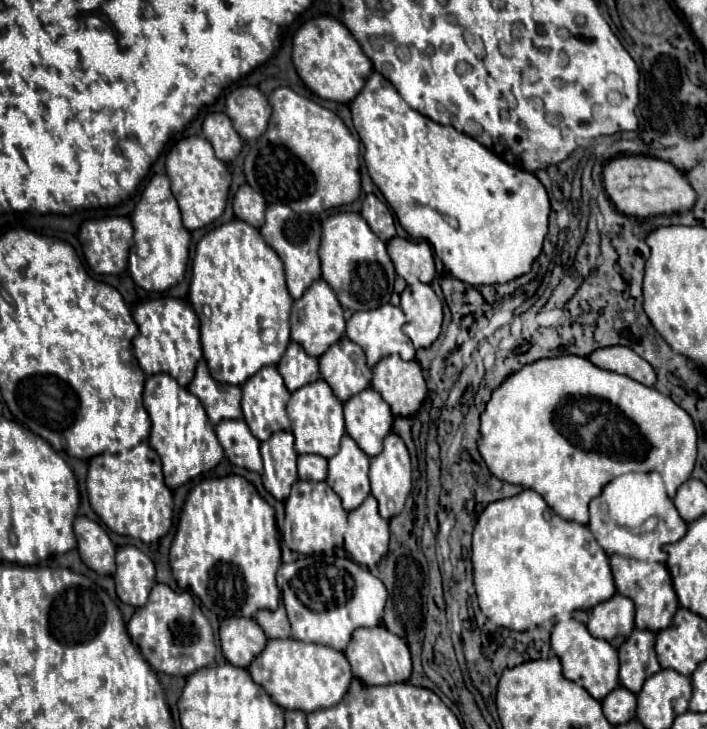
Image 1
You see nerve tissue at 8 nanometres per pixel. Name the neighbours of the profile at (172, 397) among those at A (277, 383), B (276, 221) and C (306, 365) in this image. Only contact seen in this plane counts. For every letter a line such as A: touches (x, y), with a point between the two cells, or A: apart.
A: apart
B: apart
C: apart

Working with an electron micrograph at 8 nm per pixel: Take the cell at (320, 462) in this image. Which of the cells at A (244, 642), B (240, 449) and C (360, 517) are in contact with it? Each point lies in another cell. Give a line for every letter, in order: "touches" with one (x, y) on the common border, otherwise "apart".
A: apart
B: apart
C: apart

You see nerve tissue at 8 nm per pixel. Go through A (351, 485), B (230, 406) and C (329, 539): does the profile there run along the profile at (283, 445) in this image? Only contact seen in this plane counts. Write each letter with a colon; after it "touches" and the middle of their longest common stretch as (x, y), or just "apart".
A: apart
B: apart
C: touches (290, 489)

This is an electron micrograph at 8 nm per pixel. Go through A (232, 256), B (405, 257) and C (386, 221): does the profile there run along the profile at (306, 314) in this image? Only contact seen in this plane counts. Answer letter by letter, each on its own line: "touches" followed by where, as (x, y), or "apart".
A: touches (289, 320)
B: apart
C: apart

